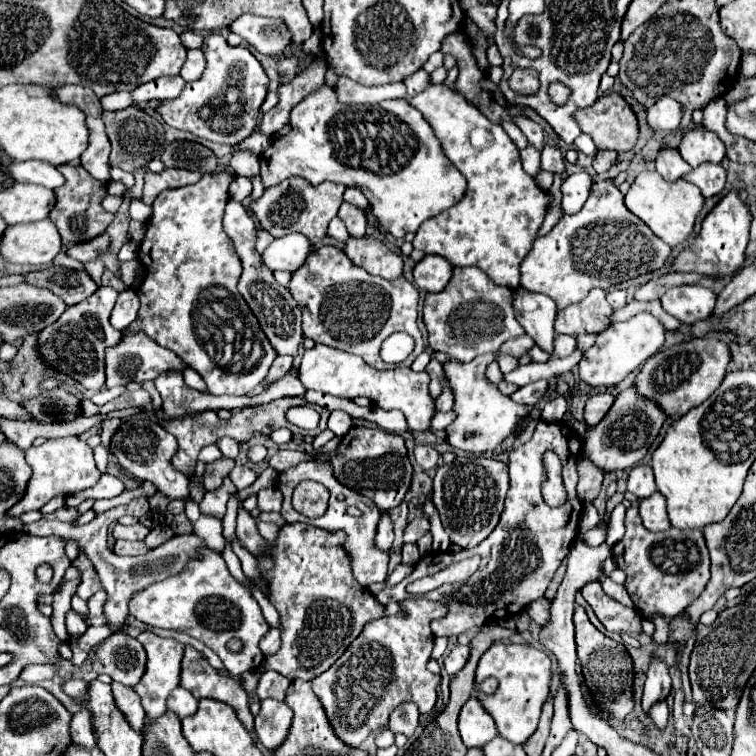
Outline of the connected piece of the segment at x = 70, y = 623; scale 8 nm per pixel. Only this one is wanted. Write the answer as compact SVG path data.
M70 609L66 615L66 629L70 635L82 635L87 630L87 626L77 612Z

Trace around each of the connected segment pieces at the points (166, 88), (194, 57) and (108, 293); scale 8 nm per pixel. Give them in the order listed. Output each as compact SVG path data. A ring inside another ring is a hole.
M178 75L178 77L160 77L160 79L154 79L146 85L140 85L132 91L132 97L134 101L152 101L152 99L158 99L158 101L164 101L164 99L174 99L182 93L186 81Z
M190 49L188 51L188 59L180 71L180 75L186 79L186 81L194 81L202 75L204 71L204 55L200 49Z
M100 287L82 305L68 307L62 317L40 331L38 343L44 359L58 371L74 377L80 385L100 391L104 385L104 349L120 341L120 333L110 325L110 313L116 305L118 291L114 287Z

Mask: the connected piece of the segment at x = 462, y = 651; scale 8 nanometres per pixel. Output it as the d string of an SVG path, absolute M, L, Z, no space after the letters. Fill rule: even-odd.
M456 645L456 647L450 651L450 655L444 657L444 669L446 669L446 673L448 673L448 675L456 675L456 673L466 665L468 653L470 653L468 647Z

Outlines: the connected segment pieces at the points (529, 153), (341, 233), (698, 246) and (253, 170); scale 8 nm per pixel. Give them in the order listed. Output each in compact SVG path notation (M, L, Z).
M528 145L524 151L520 151L520 155L522 155L524 171L528 175L536 175L540 171L540 153L532 145Z
M334 217L334 219L330 221L330 225L328 225L328 237L334 239L338 245L346 245L346 241L348 241L350 235L348 235L344 223L342 223L338 217Z
M730 191L704 217L700 233L696 235L694 243L684 251L680 251L678 257L672 261L672 271L702 273L710 277L724 277L734 273L744 263L744 249L748 245L750 221L752 221L752 213L746 207L746 203L740 199L738 191Z
M236 151L232 155L230 165L236 171L236 175L254 177L258 173L258 155L254 155L252 151Z

